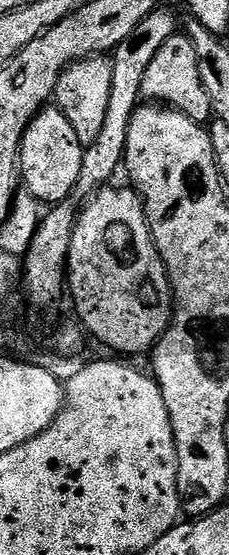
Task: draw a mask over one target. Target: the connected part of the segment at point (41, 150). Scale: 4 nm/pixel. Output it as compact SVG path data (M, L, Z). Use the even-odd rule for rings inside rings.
M45 108L28 123L20 141L20 176L22 186L41 204L59 204L72 195L74 184L82 172L84 146L74 132L74 124L66 120L59 108Z

